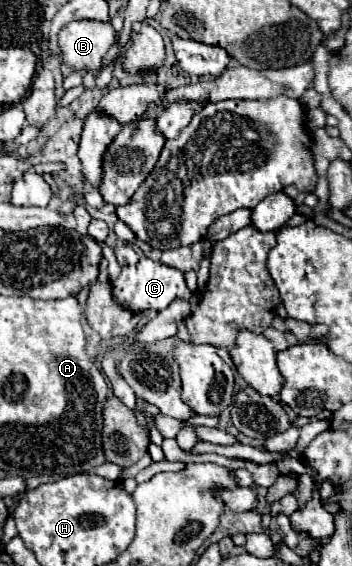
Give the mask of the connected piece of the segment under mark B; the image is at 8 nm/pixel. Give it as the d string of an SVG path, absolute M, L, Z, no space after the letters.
M70 21L58 33L62 61L76 71L96 71L114 43L114 27L102 21Z

